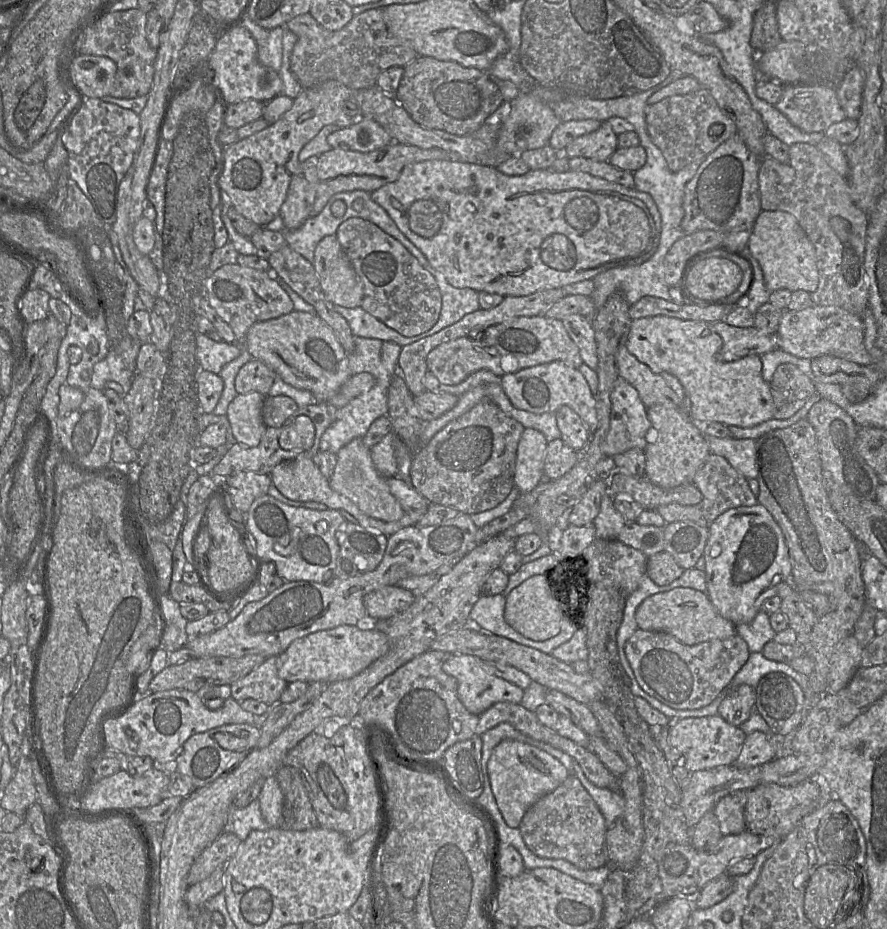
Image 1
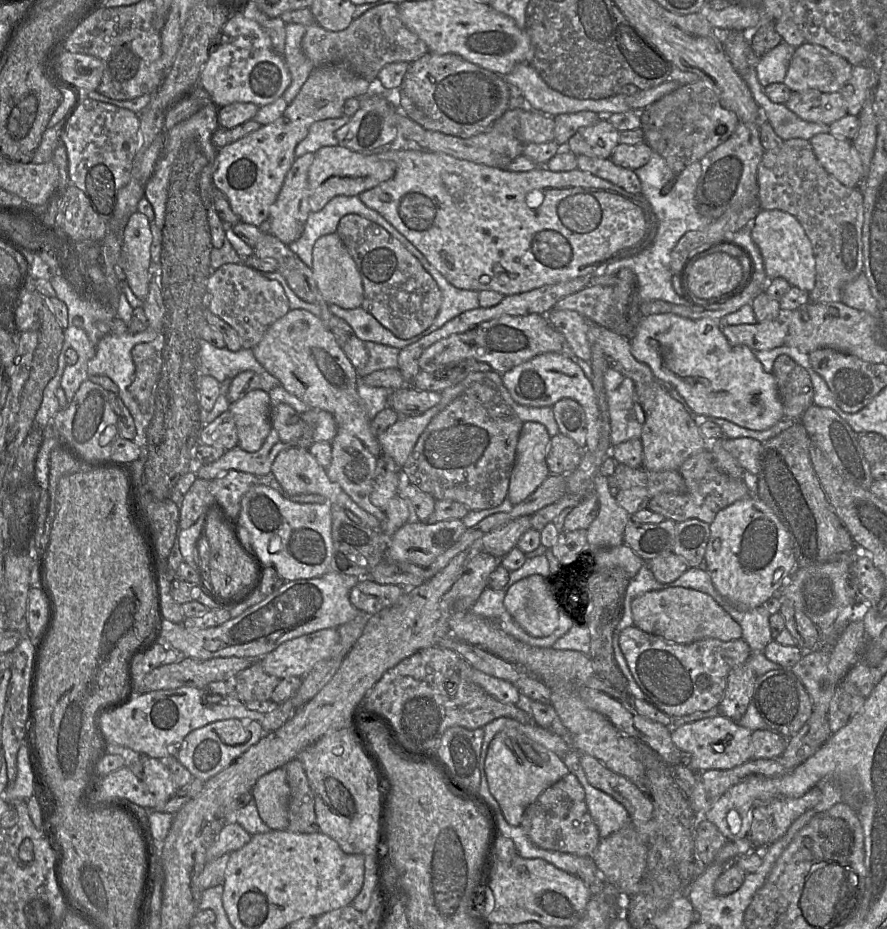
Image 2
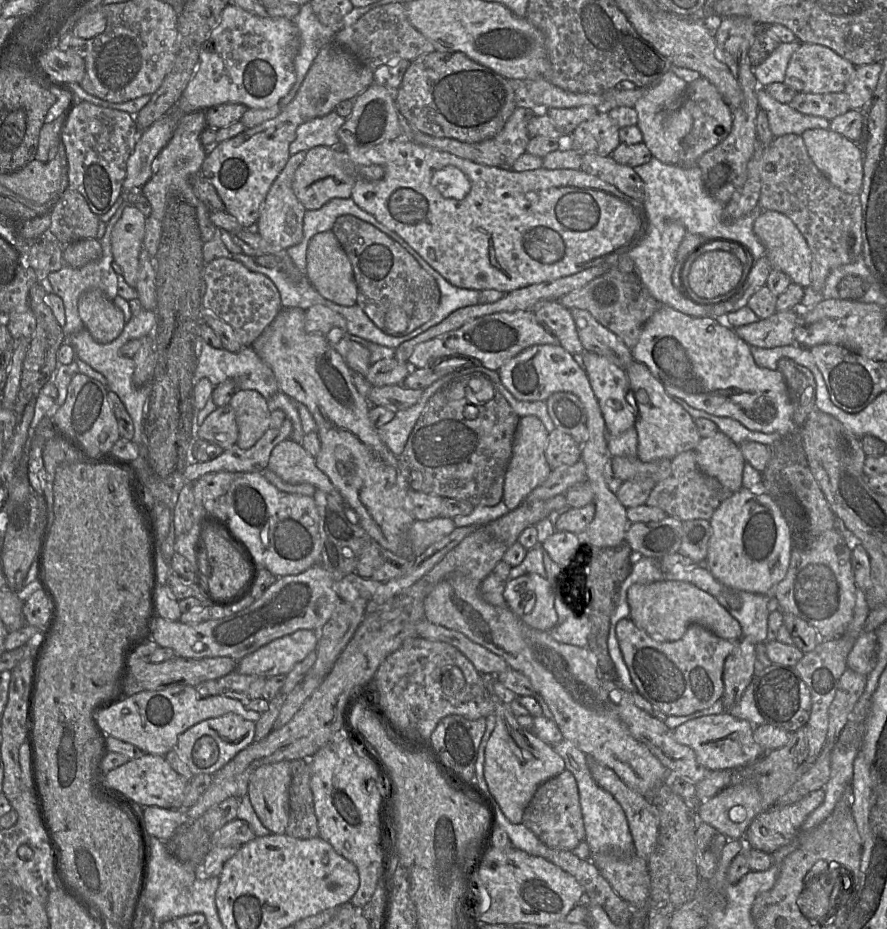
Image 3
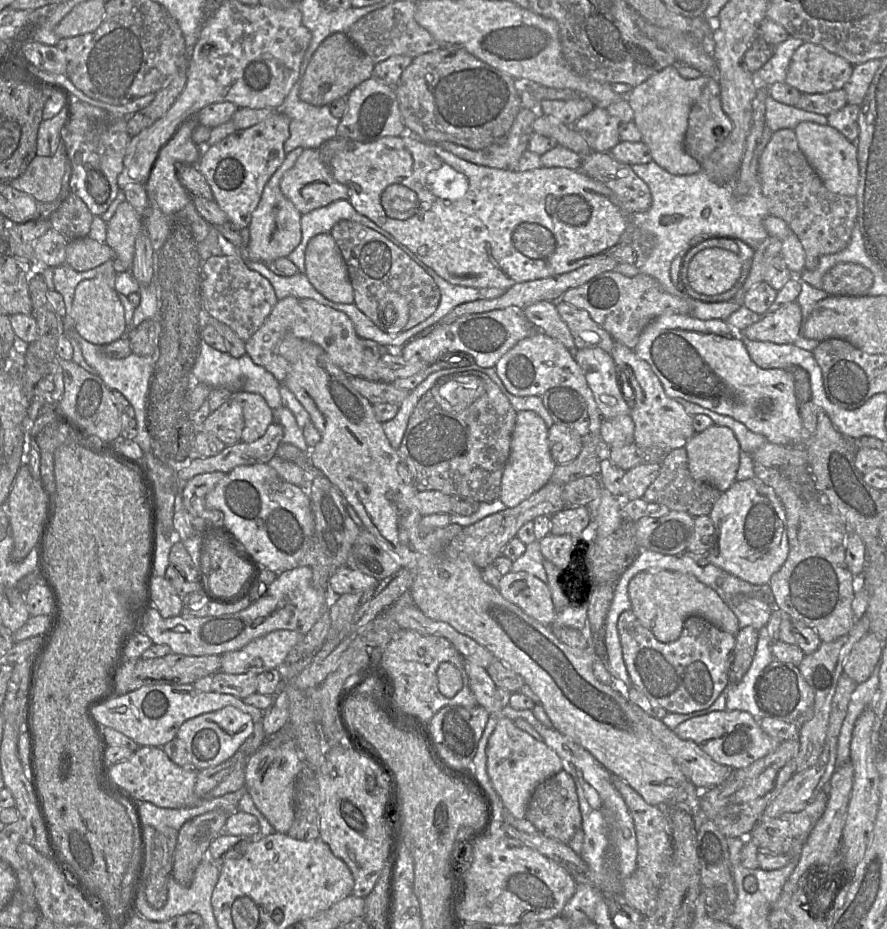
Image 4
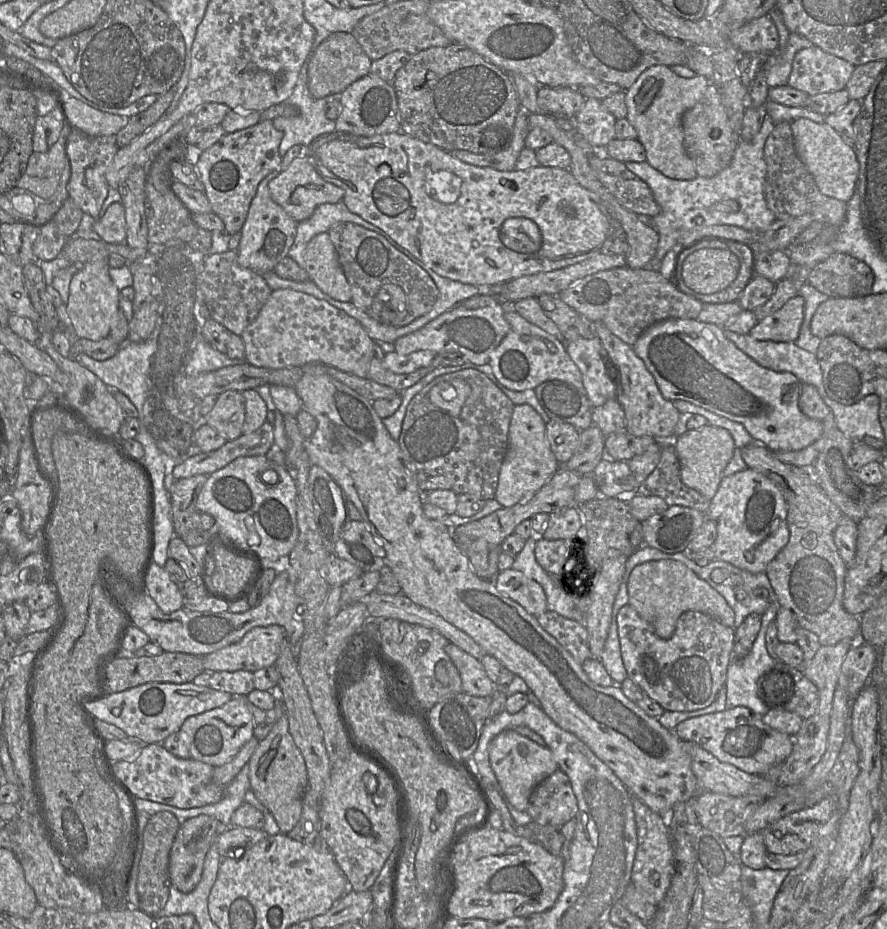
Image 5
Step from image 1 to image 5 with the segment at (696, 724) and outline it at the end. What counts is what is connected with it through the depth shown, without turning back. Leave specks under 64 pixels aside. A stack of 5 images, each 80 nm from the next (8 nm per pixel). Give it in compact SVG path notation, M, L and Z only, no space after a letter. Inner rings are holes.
M742 706L686 719L676 726L674 733L680 740L697 744L721 762L755 775L765 775L773 766L780 765L794 744L793 737L767 726L761 717Z

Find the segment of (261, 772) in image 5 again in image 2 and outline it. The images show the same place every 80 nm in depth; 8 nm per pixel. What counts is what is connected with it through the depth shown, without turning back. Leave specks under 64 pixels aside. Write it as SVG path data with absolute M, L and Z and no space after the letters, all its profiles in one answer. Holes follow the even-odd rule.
M285 766L260 777L251 792L263 822L271 830L286 830L290 787Z

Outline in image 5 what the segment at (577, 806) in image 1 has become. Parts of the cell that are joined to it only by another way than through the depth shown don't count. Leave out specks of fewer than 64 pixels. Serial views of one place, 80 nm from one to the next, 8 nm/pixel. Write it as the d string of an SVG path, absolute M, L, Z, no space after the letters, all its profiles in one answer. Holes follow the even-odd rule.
M556 770L532 791L526 812L541 825L560 828L577 814L577 799L568 776Z

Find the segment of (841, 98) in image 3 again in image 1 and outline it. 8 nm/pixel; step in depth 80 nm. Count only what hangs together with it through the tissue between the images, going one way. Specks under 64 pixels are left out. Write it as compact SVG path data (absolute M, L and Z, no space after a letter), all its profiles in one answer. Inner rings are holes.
M784 85L782 97L775 107L782 112L794 126L806 133L825 133L832 124L847 118L839 102L836 88L826 85Z

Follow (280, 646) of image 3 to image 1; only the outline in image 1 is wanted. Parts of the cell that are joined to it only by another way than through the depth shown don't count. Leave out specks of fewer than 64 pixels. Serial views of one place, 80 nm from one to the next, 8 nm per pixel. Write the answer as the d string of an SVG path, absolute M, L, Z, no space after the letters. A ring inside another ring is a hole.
M338 626L294 640L284 652L276 656L278 675L288 683L332 683L350 679L385 655L388 650L388 638L377 628L360 630L356 626Z

